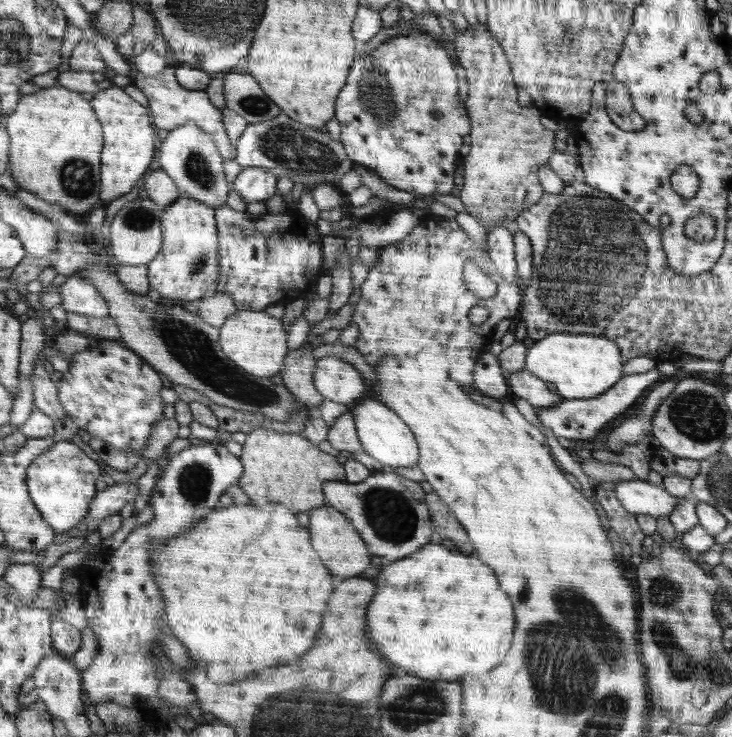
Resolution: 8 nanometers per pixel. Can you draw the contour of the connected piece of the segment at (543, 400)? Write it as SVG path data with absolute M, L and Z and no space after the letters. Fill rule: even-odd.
M523 369L520 372L510 373L508 386L518 398L524 398L534 408L550 408L550 406L560 404L562 395L551 392L546 383Z

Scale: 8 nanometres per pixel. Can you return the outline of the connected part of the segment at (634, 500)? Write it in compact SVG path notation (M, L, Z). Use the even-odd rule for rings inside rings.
M637 478L629 481L617 481L614 492L621 502L621 506L630 513L668 516L677 507L678 497L666 492L665 488L654 484L647 484Z

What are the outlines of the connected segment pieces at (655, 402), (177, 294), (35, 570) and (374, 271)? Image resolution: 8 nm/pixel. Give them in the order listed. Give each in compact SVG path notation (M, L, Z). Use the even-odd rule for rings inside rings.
M674 380L656 384L649 396L641 400L642 404L635 410L634 416L626 418L612 431L608 430L608 437L604 441L606 448L610 452L620 455L626 446L636 444L636 442L644 440L648 434L652 434L652 416L656 415L662 402L672 393L674 385L676 385Z
M182 197L182 200L172 203L163 209L162 239L162 253L149 265L153 290L158 291L163 300L181 305L211 294L212 286L220 276L219 241L216 220L214 220L214 207L190 197Z
M34 563L14 564L4 576L6 582L15 588L16 596L28 607L33 606L42 588L42 571Z
M432 208L423 210L419 224L409 236L379 250L376 266L370 270L360 286L360 302L354 306L351 320L360 332L359 339L353 344L354 348L371 367L378 367L387 358L386 355L412 354L412 360L398 362L402 366L402 372L398 372L398 380L402 382L438 380L438 376L450 376L450 380L458 384L472 383L477 359L489 350L494 328L500 320L510 319L518 314L523 298L522 286L518 282L505 282L504 278L499 277L491 259L492 255L486 248L476 246L450 214ZM467 262L475 263L482 272L499 281L499 290L494 296L479 298L468 290L463 278L463 268ZM474 306L484 306L488 310L488 318L481 325L474 325L468 319L470 308Z

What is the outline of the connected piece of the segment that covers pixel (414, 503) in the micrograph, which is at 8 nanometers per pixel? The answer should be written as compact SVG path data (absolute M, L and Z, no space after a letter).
M378 472L357 483L326 482L324 492L325 503L345 513L365 540L370 554L381 556L385 563L413 555L430 542L433 522L430 522L427 493L418 482L395 472Z

